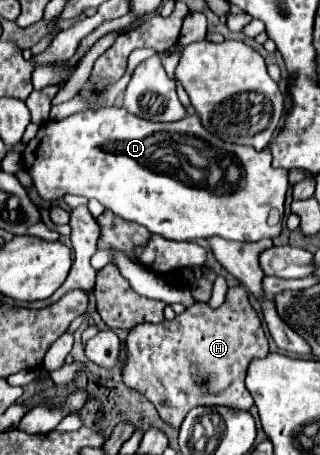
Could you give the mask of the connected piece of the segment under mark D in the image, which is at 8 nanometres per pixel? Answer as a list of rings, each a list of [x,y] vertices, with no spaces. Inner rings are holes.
[[[123,106],[99,108],[95,112],[85,110],[63,120],[49,120],[41,128],[39,138],[29,142],[23,152],[23,164],[43,200],[53,202],[65,194],[95,198],[113,214],[137,222],[149,232],[157,232],[169,240],[221,236],[225,240],[255,242],[279,236],[283,228],[287,170],[273,168],[271,160],[273,156],[269,148],[257,152],[249,146],[221,142],[201,126],[197,114],[185,116],[177,122],[151,122],[125,112]]]

